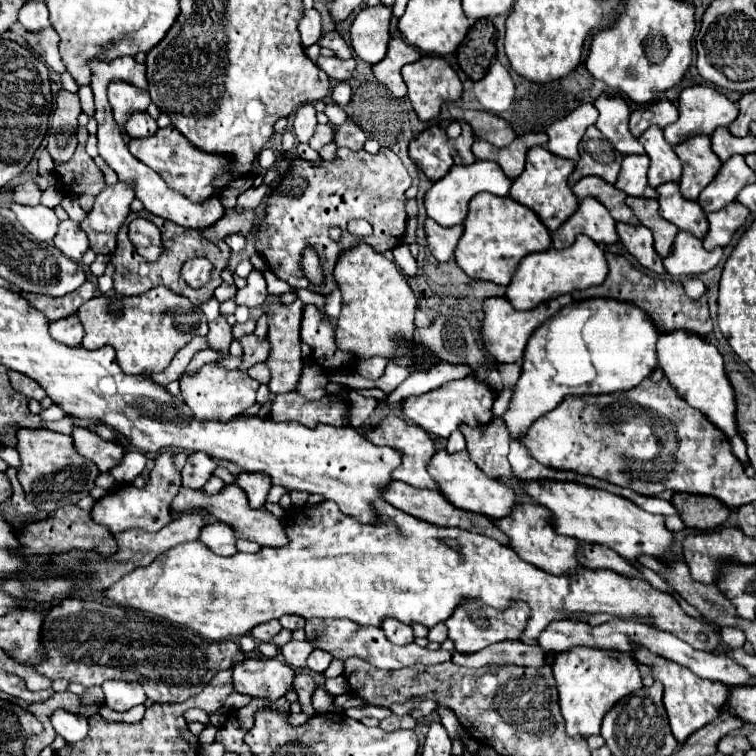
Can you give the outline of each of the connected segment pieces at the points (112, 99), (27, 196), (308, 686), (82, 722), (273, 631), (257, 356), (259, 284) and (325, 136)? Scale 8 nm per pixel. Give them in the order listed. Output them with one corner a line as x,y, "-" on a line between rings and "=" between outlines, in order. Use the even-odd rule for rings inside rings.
111,83
107,93
109,93
109,103
113,107
115,123
121,129
135,111
145,111
151,103
149,93
137,91
137,87
133,87
129,83
=
33,181
17,183
13,189
15,189
13,201
15,203
21,203
21,205
37,205
39,199
41,199
41,193
43,193
=
297,675
297,677
293,679
293,689
295,689
295,693
299,695
301,707
305,709
305,713
307,713
309,717
313,717
313,715
315,715
313,705
311,705
311,695
313,695
315,687
317,687
317,685
315,685
313,677
303,677
303,675
=
55,711
51,715
51,723
55,731
67,741
67,743
79,743
87,737
87,717
75,715
69,711
=
273,619
273,621
265,623
265,625
257,625
257,627
251,631
251,637
257,639
259,643
261,643
261,641
271,641
279,631
281,631
281,623
279,623
277,619
=
245,335
241,339
241,345
243,345
243,367
239,367
239,371
247,371
251,365
259,363
259,361
265,361
267,355
269,355
269,339
261,339
257,335
=
253,269
247,277
247,287
237,291
235,303
243,305
243,307
249,307
249,309
255,309
255,307
261,307
265,303
265,299
267,299
265,279
263,279
261,271
=
317,125
317,131
315,131
315,135
313,135
313,139
309,141
309,145
315,149
315,151
319,151
319,149
323,149
327,143
331,143
333,141
333,125

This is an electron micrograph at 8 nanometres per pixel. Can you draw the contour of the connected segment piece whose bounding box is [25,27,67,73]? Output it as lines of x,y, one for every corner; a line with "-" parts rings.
47,27
47,29
41,29
37,33
25,33
25,39
45,59
49,69
53,69
57,73
67,71
65,63
61,59
61,53
59,53
59,35
57,35
57,31

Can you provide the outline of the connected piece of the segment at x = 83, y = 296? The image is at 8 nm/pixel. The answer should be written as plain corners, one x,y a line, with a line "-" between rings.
85,281
77,291
71,291
69,295
63,297
51,297
51,295
35,295
35,293
19,293
31,307
41,311
49,321
57,321
61,317
69,317
77,313
77,307
91,299
97,293
97,285
91,281

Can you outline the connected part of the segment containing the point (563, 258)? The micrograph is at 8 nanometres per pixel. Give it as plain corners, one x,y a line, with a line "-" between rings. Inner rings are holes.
579,235
575,239
575,243
567,249
559,251
559,249
551,247
547,251
527,255
519,263
511,285
507,287
505,297
509,297
509,303
515,309
529,311
559,295
567,295
567,293
573,293
579,289
601,285
605,281
605,277
607,277
607,259
605,259
603,249
593,239

